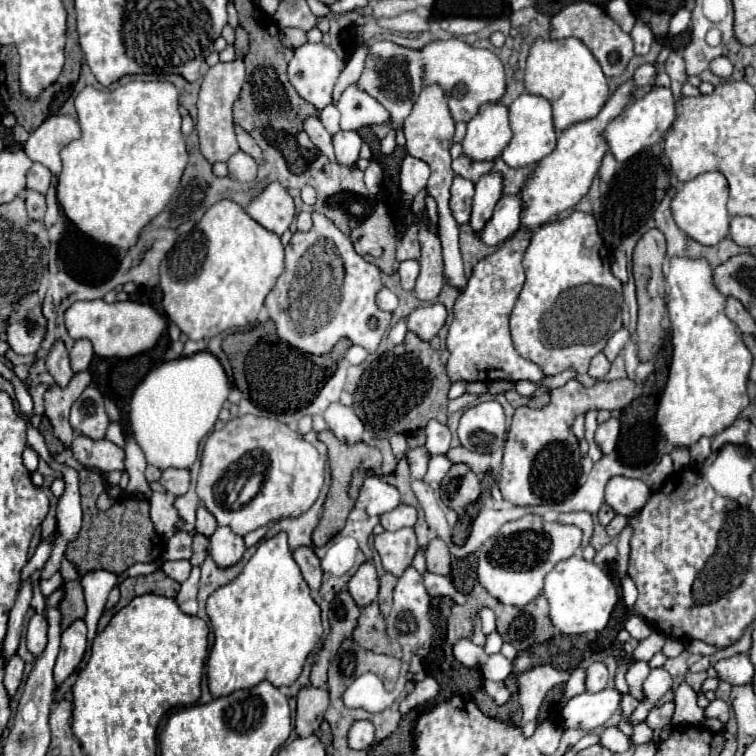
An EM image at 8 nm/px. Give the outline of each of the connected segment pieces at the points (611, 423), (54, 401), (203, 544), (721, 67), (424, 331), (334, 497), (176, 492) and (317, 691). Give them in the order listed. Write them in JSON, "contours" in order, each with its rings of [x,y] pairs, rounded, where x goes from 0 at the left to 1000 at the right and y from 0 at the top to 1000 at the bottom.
{"contours":[[[[807,553],[807,556],[799,558],[799,561],[791,561],[791,569],[788,569],[786,582],[788,582],[788,587],[794,590],[796,601],[812,598],[817,574],[820,574],[820,558],[817,558],[815,553]]],[[[106,492],[98,495],[98,500],[93,503],[93,508],[87,513],[79,511],[69,511],[63,513],[58,532],[61,532],[61,550],[66,553],[69,563],[71,563],[71,574],[82,582],[82,587],[87,593],[95,590],[95,579],[101,577],[101,571],[95,569],[93,558],[90,558],[90,548],[93,548],[93,537],[95,532],[101,532],[101,526],[111,519],[111,513],[116,513],[122,508],[122,497],[119,492]]],[[[257,706],[257,722],[254,722],[254,738],[251,743],[254,746],[267,746],[270,738],[272,738],[272,728],[275,728],[275,712],[270,706]]],[[[960,74],[944,77],[944,79],[939,82],[939,93],[942,93],[947,101],[952,101],[952,103],[966,103],[966,101],[968,101],[968,85],[966,85],[966,79],[963,79]]],[[[569,402],[569,405],[556,405],[550,410],[542,413],[540,418],[540,437],[548,439],[556,450],[571,450],[579,437],[587,431],[590,426],[590,407],[585,402]]],[[[437,569],[421,571],[421,582],[434,590],[434,614],[437,614],[437,627],[439,627],[439,640],[437,640],[437,648],[434,648],[434,659],[429,664],[429,680],[423,685],[423,693],[413,704],[415,722],[429,722],[437,712],[442,712],[455,698],[455,690],[458,690],[463,675],[468,672],[471,646],[479,640],[479,632],[481,632],[481,627],[476,630],[474,624],[484,622],[484,619],[503,619],[500,614],[503,614],[505,603],[497,593],[489,593],[481,585],[471,585],[466,590],[460,590],[458,585],[450,585]]],[[[222,619],[214,624],[212,632],[214,646],[228,653],[228,656],[243,656],[249,651],[251,640],[251,624],[249,622],[235,622],[235,619]]],[[[399,910],[394,915],[394,937],[392,937],[392,971],[397,976],[418,971],[426,952],[429,942],[434,937],[434,913],[431,910]]]]}

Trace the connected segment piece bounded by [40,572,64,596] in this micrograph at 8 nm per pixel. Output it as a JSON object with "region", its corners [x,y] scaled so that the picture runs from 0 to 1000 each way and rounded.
{"region":[[[74,757],[66,767],[53,767],[53,778],[56,778],[56,786],[58,786],[58,788],[74,783],[82,772],[85,772],[85,765],[82,765],[79,757]]]}

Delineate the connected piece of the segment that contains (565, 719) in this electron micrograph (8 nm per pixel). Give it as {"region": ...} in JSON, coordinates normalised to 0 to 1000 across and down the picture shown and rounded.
{"region":[[[802,910],[780,918],[770,915],[743,937],[743,960],[762,966],[788,966],[804,955],[820,931],[820,915]]]}

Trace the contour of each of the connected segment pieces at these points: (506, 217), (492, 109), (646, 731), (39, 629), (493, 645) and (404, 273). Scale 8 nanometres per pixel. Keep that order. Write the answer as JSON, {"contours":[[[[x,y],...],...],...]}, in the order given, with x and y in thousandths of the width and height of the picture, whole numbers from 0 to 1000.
{"contours":[[[[685,257],[664,259],[653,275],[653,286],[646,291],[646,296],[635,307],[635,317],[646,325],[656,325],[672,317],[677,310],[688,304],[690,278],[693,278],[693,265]]],[[[661,135],[640,138],[619,161],[619,175],[611,185],[614,204],[624,212],[656,212],[675,183],[677,172],[672,161],[672,143]]],[[[854,952],[849,955],[841,955],[836,960],[836,984],[854,984],[862,979],[862,963],[854,958]]],[[[45,812],[40,817],[40,825],[37,825],[37,833],[34,833],[34,852],[37,852],[37,860],[45,865],[45,868],[53,868],[61,857],[61,849],[63,849],[63,820],[61,815],[56,812]]],[[[653,833],[653,836],[646,839],[646,844],[643,844],[640,862],[643,862],[643,865],[656,865],[656,862],[661,862],[661,857],[664,857],[664,841],[659,839],[659,833]]],[[[550,344],[529,347],[526,362],[529,362],[529,368],[532,368],[532,381],[534,381],[534,384],[548,384],[548,376],[550,376],[553,360],[556,360],[556,352],[553,352]]]]}

